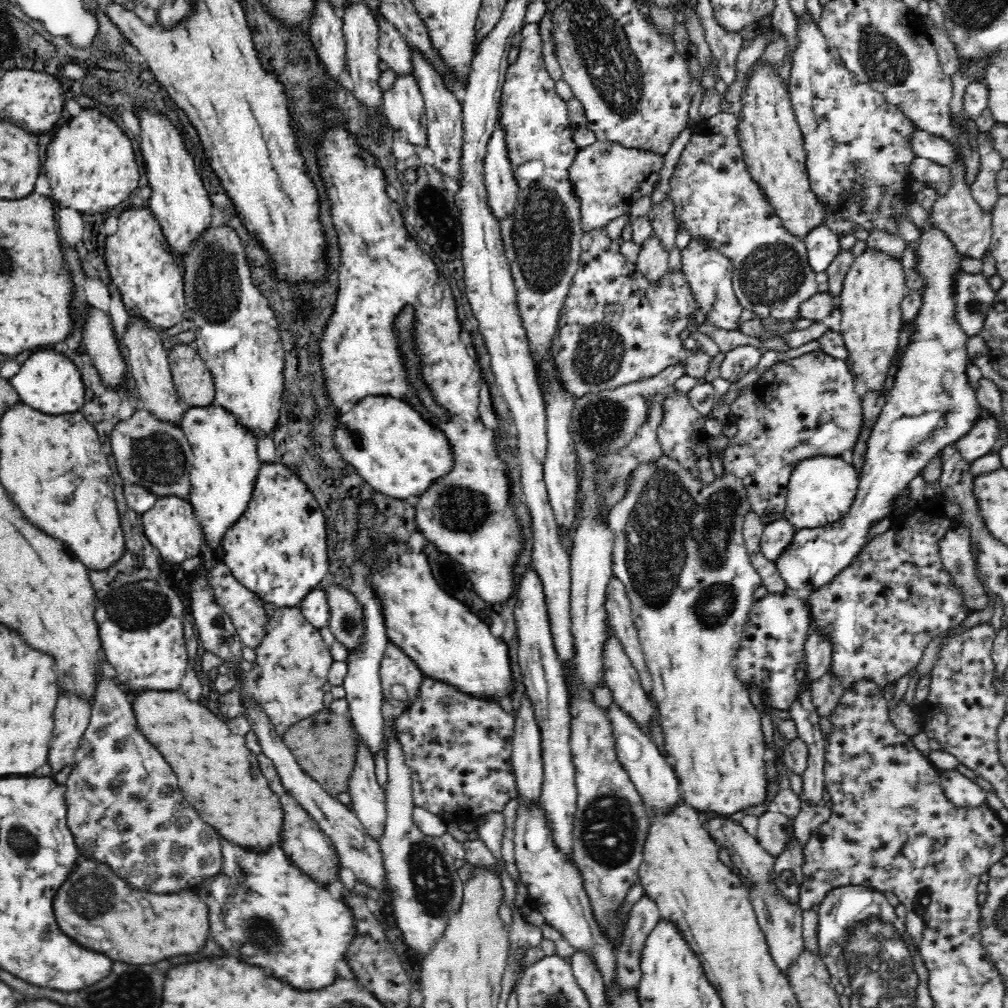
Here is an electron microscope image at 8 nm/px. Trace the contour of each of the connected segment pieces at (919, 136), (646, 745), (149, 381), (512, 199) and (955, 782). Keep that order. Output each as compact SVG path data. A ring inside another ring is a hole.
M918 126L911 132L909 147L915 156L928 158L942 166L947 166L955 157L950 142L941 136L922 130Z
M612 702L606 709L606 717L612 725L617 758L629 774L629 779L635 784L643 803L652 805L656 813L665 813L682 799L682 785L678 781L676 772L667 764L660 743L646 733L620 705L614 703Z
M138 311L129 315L122 343L126 346L124 348L127 352L128 363L130 363L130 374L138 388L141 407L154 413L158 419L172 421L179 425L185 408L179 404L170 362L168 362L169 352L164 348L160 333L150 327L150 323L148 323L148 319L144 318L144 315L140 315Z
M502 111L496 115L495 125L487 144L484 179L486 179L486 189L490 193L491 208L495 216L502 220L504 216L512 214L517 202L517 182L513 177L510 157L508 157Z
M937 770L938 780L950 802L959 807L975 807L987 800L986 791L956 770Z

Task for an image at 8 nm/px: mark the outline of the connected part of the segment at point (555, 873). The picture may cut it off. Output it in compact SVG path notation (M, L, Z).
M519 801L514 822L514 858L519 878L526 886L528 904L544 916L546 924L553 926L576 951L590 951L604 975L605 990L611 983L616 960L608 939L597 932L593 912L584 881L570 854L556 845L555 833L546 815L544 805L538 801Z

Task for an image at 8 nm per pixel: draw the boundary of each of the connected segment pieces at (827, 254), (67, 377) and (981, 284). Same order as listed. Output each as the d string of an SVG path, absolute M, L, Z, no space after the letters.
M823 221L806 234L805 244L808 250L808 261L818 274L827 270L832 260L840 252L840 237Z
M38 348L28 360L20 364L21 369L12 376L12 386L16 386L20 400L48 414L64 414L81 410L84 402L84 380L78 365L72 358L52 348Z
M962 272L956 282L956 319L968 337L979 334L996 291L982 274Z

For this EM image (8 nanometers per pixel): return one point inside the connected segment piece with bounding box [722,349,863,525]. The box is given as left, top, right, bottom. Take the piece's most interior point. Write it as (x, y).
(804, 406)

